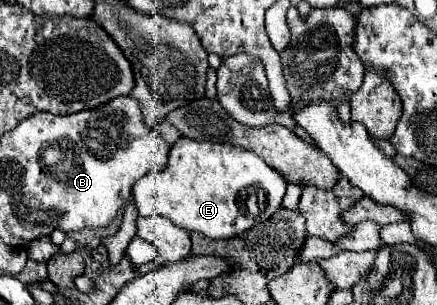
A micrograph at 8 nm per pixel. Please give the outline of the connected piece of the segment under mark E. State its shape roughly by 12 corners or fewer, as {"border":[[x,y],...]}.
{"border":[[181,137],[131,195],[231,239],[281,209],[283,177],[247,149]]}

